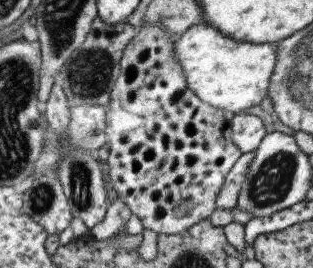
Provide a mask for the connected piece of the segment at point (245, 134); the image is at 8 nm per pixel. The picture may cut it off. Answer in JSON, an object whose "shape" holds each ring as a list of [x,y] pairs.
{"shape":[[[239,113],[230,120],[233,143],[242,153],[257,150],[262,138],[268,132],[263,121],[252,114]]]}

